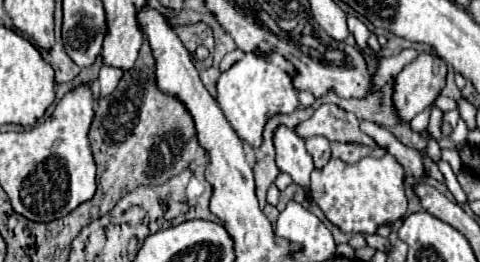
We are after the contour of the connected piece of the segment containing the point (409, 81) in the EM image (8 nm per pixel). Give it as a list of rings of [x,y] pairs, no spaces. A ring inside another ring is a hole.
[[[427,52],[419,54],[401,70],[401,74],[395,78],[393,102],[403,122],[409,122],[415,114],[437,100],[445,88],[447,72],[449,64],[443,58]]]

